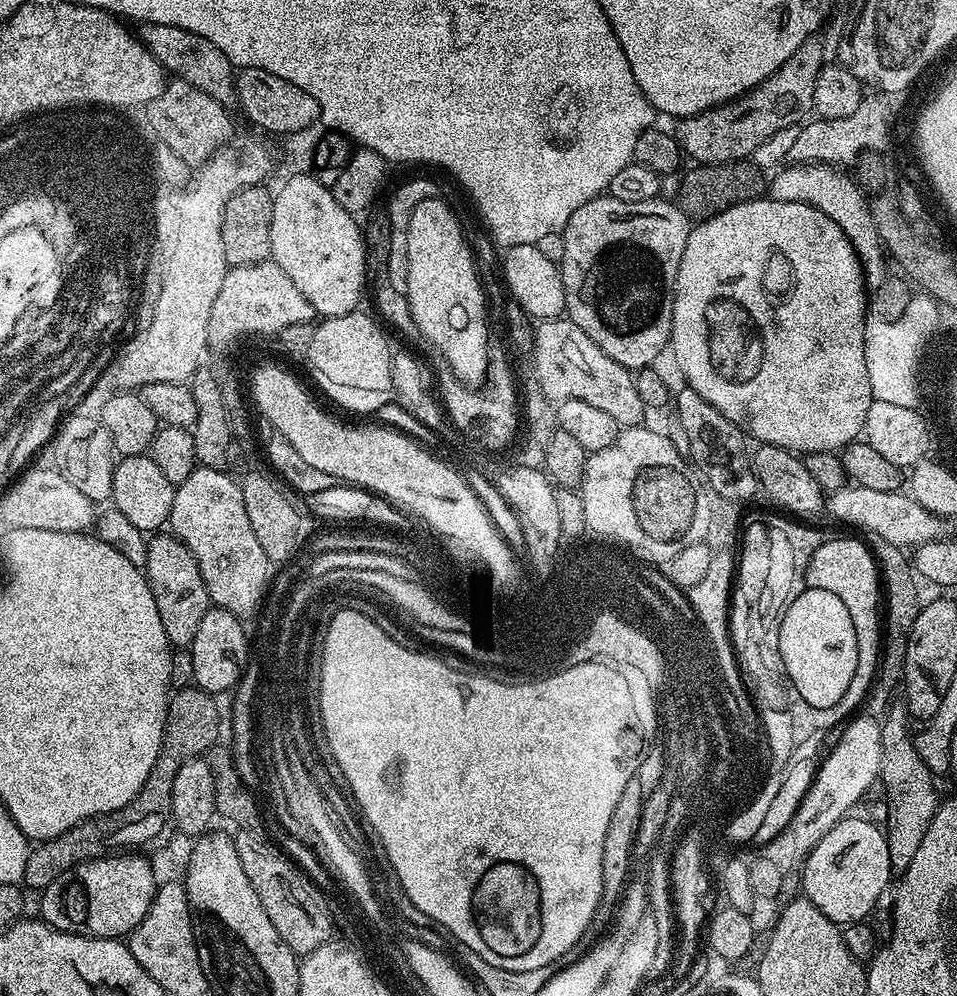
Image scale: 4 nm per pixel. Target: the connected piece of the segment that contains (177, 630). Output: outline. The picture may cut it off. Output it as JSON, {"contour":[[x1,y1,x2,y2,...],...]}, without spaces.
{"contour":[[156,534,147,541,147,545,142,571,154,594,154,602,162,618,162,630,166,630,166,638,173,649,188,648,194,642,194,634,198,634,198,626,210,607,198,562,177,536]]}

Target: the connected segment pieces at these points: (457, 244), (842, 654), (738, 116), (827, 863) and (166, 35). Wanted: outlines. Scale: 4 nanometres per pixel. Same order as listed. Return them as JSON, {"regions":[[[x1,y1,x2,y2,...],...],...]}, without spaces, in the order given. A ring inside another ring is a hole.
{"regions":[[[443,198,418,202,414,214,410,214,410,226,406,234,406,250,410,258,409,290,406,293,410,314,416,323,416,331,425,336,449,364,451,375,465,386,483,385,488,374,488,308,484,305,484,288,472,261,472,248,464,237,464,228,456,212]],[[805,587,794,602,780,617,780,637,778,638,778,653,780,661,786,666,786,674,802,694,806,702,815,710,817,708,835,708,836,703,846,694,850,682,854,678,854,670,862,662,860,656,861,637,854,630,854,622,850,622,850,610,846,610,842,598,837,598,835,594,830,594,830,590,818,590,817,588]],[[819,35,808,37,802,46,780,67,770,78,766,78,757,88,744,93,736,100,729,100,727,104,718,104,715,108,699,112,693,116,685,116,674,128,674,135,680,144,681,153,688,156,697,165,726,164,729,160,748,160,751,152,756,152,771,136,784,132,787,128,795,129,807,117,807,112,813,111,814,86,818,86,818,74,826,67,824,60,824,44]],[[845,818,824,835,819,847,813,849,804,861,803,895,814,902,814,906,818,906,818,910,822,910,830,922,841,926,859,924,867,921,872,909,881,903,880,895,892,875,894,869,885,833,868,820,852,821,852,818]],[[143,23,139,27,138,35,167,73,196,86,227,108,235,103,235,67,214,42,182,30,181,27,163,26,162,23]]]}

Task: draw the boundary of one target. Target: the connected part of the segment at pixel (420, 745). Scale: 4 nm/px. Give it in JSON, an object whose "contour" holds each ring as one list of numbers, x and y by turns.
{"contour":[[337,607,332,615,329,628,324,632,325,644,322,662,320,663,320,720,324,725,324,733,328,739,328,745,332,751,332,757,338,762,340,772,346,778,348,788,352,792,352,797,358,802,360,809,366,814,370,822,372,832,380,839,379,847,390,858,394,866,394,874,398,874,398,882,401,883,402,890,407,896,407,903,411,905,417,913,429,916,433,925,439,926,447,935,452,935,460,943,460,946,474,950,474,954,482,954,490,966,498,966,502,970,526,971,538,970,538,966,546,966,558,958,562,958,579,939,582,938,586,926,591,925,591,920,595,916,595,910,600,904,600,899,604,892,604,879,602,878,602,850,604,843,610,838,608,832,614,823,614,806,618,806,618,800,626,796,629,791,631,778,640,769,641,761,646,755,646,749,650,741,644,737,642,726,640,726,640,706,636,696,633,695,635,687,627,680,620,680,621,675,616,666,608,662,588,663,575,665,573,668,562,670,553,676,542,677,541,680,526,682,522,685,507,685,494,680,485,674,471,676,468,670,461,670,459,667,451,668,448,664,443,664,436,656,427,656,424,652,415,652,412,648,407,648,404,644,399,644,390,633,384,632,380,624,375,624,364,612,359,612,356,608]]}

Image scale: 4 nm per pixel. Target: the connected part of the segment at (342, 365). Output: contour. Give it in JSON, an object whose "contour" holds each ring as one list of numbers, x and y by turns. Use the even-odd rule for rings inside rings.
{"contour":[[357,310,354,312,347,312,341,316,329,316,327,318,321,319,319,321,320,324,317,323,314,327,314,338,310,342,306,356,307,359,312,359,312,362,310,362,312,368,320,368,322,370,322,374,330,374,331,379,337,380,337,382,341,384,346,386,354,386,354,390,382,390,388,394,392,392,392,379,390,378,390,358,392,357,394,348,393,345,388,345,387,334,384,333,378,325,376,325,377,317,375,315,372,316,367,316,367,314,364,313,364,310]]}

